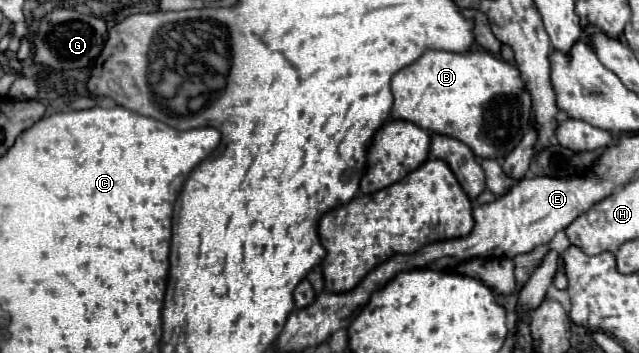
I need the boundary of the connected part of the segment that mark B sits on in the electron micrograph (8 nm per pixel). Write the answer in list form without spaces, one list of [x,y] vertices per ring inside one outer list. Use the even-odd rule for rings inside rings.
[[[427,50],[419,60],[401,68],[391,80],[393,92],[393,110],[391,118],[409,120],[429,132],[445,134],[467,144],[475,156],[479,158],[505,158],[523,138],[523,132],[529,128],[531,118],[531,98],[525,90],[525,84],[519,76],[517,66],[495,58],[489,52],[443,52],[443,50]]]

